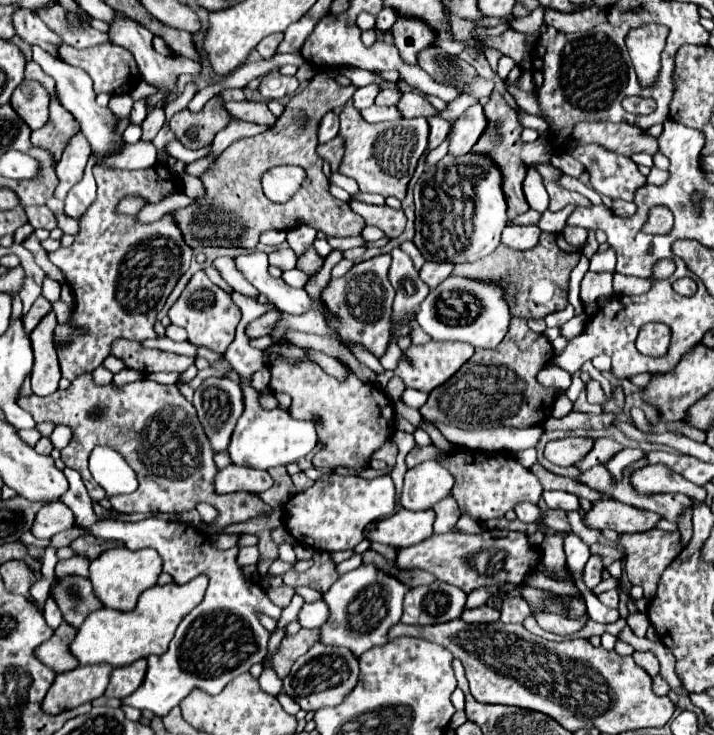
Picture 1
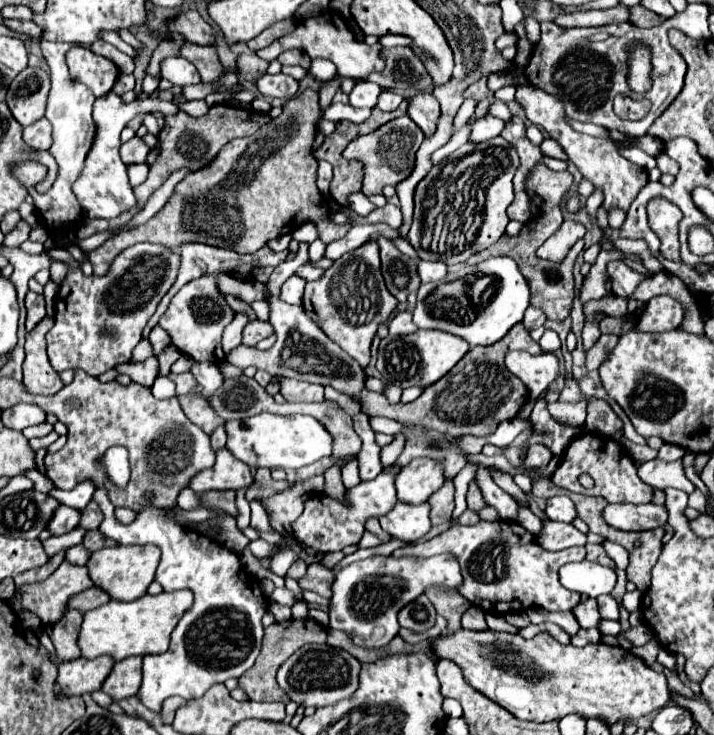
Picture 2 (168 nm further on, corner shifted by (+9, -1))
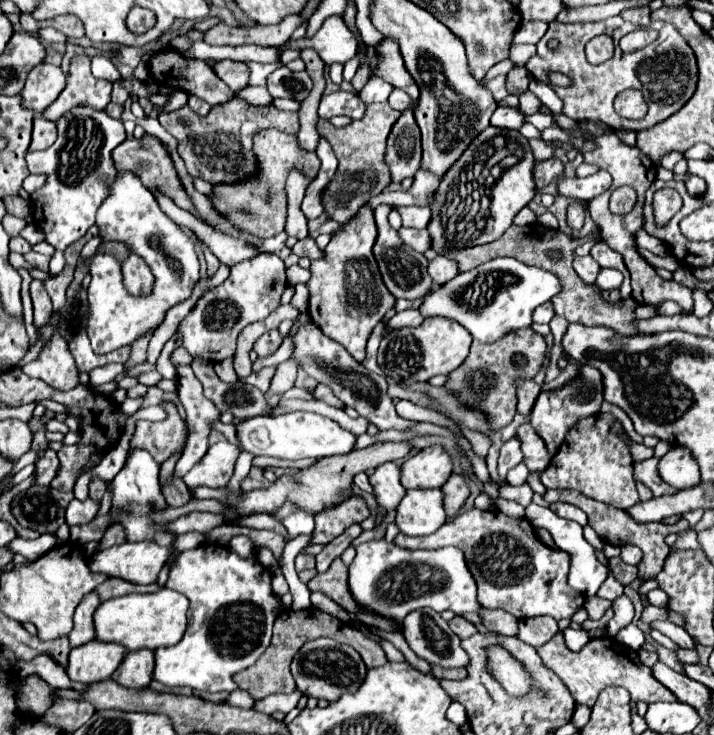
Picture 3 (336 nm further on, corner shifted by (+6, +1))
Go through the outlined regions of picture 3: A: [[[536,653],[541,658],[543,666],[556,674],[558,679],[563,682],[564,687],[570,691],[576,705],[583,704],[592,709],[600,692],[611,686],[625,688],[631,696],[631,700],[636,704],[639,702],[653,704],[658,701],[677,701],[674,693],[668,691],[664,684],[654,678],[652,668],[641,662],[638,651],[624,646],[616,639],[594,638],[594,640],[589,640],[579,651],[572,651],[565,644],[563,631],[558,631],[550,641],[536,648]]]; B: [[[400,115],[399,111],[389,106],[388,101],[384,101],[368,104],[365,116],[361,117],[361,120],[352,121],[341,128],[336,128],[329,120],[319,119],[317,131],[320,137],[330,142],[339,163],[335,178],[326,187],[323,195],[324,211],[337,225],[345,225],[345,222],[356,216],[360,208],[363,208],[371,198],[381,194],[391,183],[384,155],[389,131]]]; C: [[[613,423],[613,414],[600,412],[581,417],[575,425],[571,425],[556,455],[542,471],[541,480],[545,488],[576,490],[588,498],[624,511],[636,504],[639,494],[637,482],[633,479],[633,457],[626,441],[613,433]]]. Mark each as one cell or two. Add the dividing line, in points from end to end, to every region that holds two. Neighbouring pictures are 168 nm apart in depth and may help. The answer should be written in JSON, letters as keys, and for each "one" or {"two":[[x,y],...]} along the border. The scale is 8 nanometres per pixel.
{"A":"one","B":"one","C":"one"}

